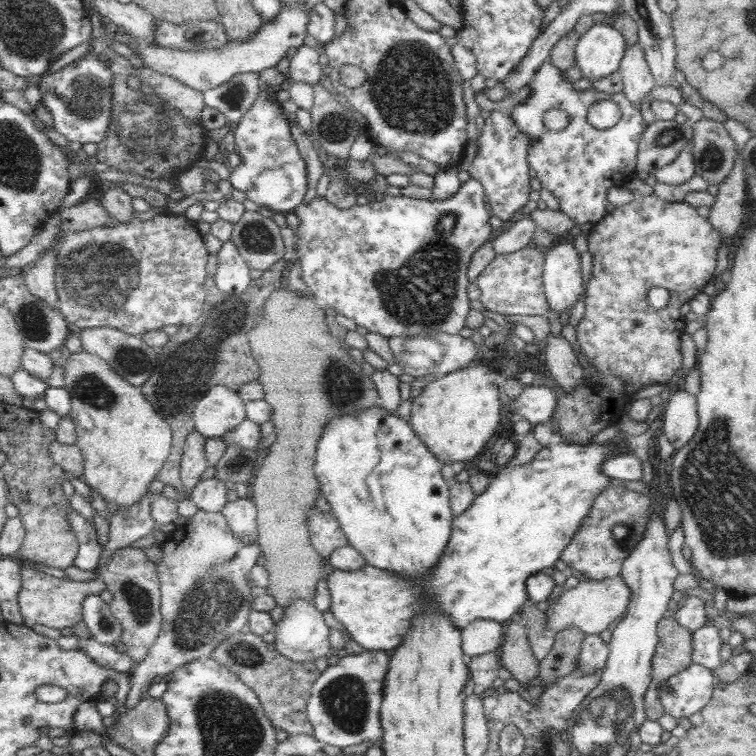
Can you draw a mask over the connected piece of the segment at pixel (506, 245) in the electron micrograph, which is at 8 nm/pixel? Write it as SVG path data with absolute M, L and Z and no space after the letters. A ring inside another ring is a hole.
M527 211L505 225L505 230L500 232L494 241L497 256L507 254L529 245L535 229L539 228Z

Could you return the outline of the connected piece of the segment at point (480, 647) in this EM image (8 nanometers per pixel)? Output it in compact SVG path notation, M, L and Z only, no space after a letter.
M478 618L462 630L465 655L468 659L497 652L502 644L501 624Z

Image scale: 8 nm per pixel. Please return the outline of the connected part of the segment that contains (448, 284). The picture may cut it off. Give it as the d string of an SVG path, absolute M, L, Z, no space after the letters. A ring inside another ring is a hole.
M470 177L468 181L462 183L459 192L448 198L447 200L437 200L432 197L431 200L421 200L418 198L409 198L398 194L391 196L385 194L384 199L376 200L369 197L364 205L355 205L351 208L339 208L331 204L326 198L314 198L308 204L302 203L295 210L295 214L300 220L300 226L297 228L297 246L298 261L302 269L301 278L307 290L312 293L317 300L333 308L339 318L351 325L363 326L368 332L380 333L389 340L395 337L429 337L438 332L446 332L447 334L466 333L467 316L469 316L469 296L467 296L467 288L469 288L468 270L472 264L473 255L493 236L493 228L489 224L492 212L489 205L485 205L486 188L476 178Z

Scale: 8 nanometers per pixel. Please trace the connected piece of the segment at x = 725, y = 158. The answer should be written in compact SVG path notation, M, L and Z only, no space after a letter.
M701 117L698 121L691 124L692 128L692 161L694 174L700 175L712 187L724 181L733 167L733 160L736 156L736 147L733 140L723 129L720 122Z

